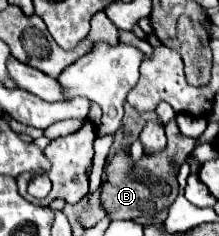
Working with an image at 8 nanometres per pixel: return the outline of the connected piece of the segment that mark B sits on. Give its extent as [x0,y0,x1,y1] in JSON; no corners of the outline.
[100,120,196,220]

